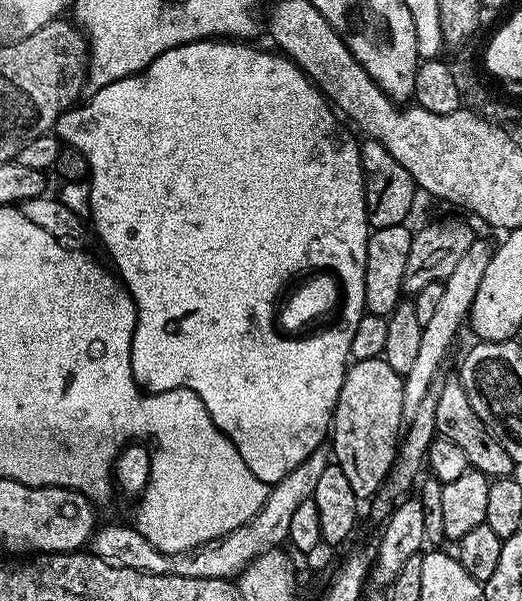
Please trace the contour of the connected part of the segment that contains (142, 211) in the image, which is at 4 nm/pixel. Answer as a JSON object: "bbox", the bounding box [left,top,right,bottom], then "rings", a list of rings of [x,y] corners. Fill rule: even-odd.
{"bbox":[54,40,370,484],"rings":[[[205,40],[170,48],[170,52],[162,52],[142,74],[114,80],[114,84],[95,91],[88,103],[85,101],[62,112],[54,133],[63,145],[78,148],[86,156],[92,182],[88,190],[91,229],[112,257],[111,265],[136,305],[130,364],[137,386],[150,394],[167,390],[194,392],[206,404],[206,412],[210,412],[210,420],[214,420],[221,435],[238,448],[244,468],[254,472],[258,480],[271,484],[282,480],[286,472],[294,472],[329,437],[332,413],[336,411],[344,373],[350,365],[350,340],[354,340],[354,328],[358,328],[358,320],[366,313],[362,275],[370,227],[364,199],[364,173],[360,167],[360,142],[352,139],[353,131],[347,125],[340,126],[337,111],[291,58],[248,44],[244,40]]]}

